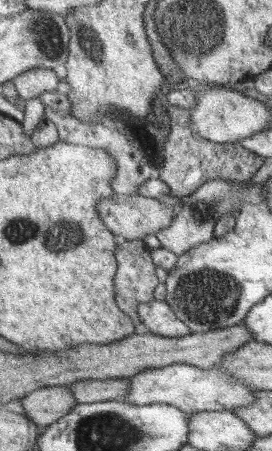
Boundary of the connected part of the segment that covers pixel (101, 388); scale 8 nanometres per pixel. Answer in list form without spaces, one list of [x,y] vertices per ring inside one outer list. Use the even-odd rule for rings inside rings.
[[[129,378],[87,380],[70,385],[79,404],[122,399],[129,390]]]

